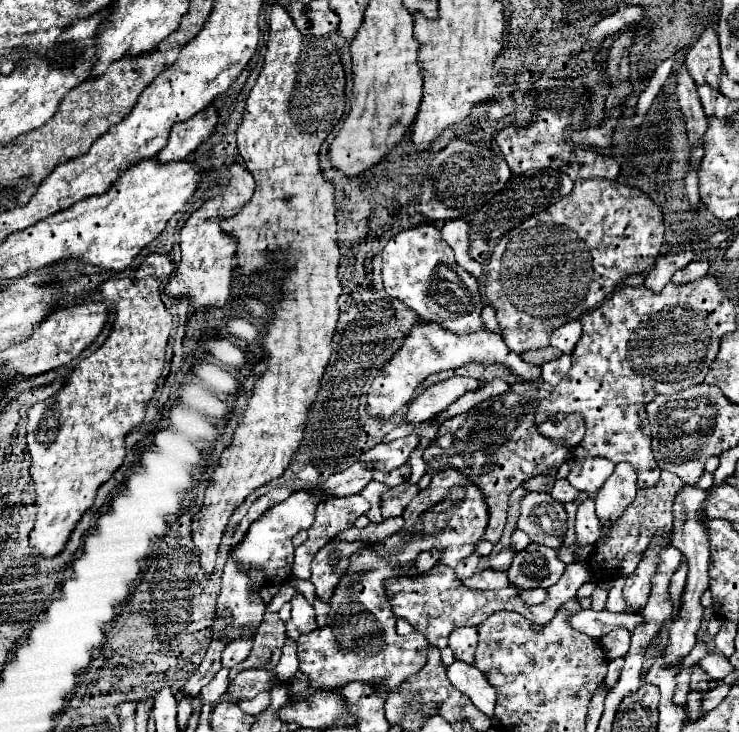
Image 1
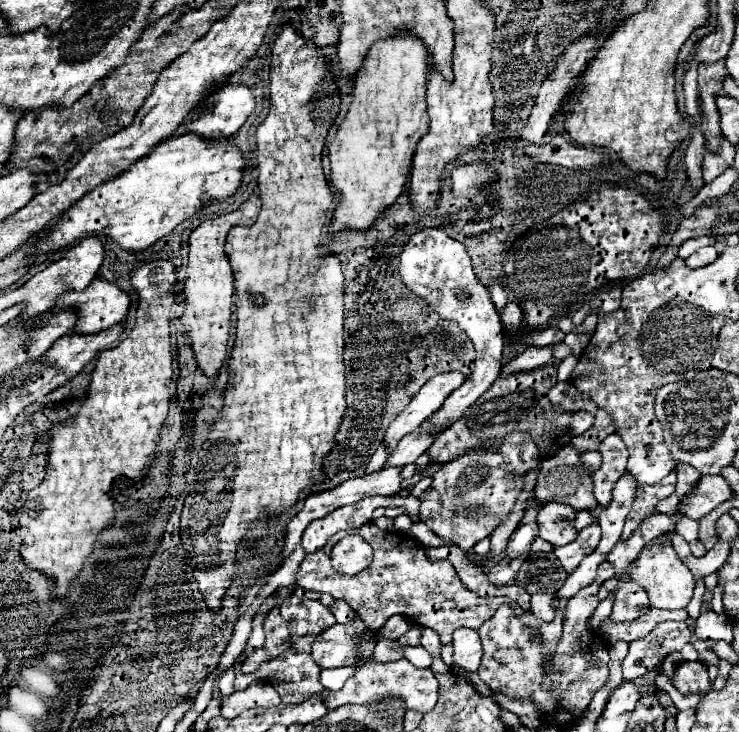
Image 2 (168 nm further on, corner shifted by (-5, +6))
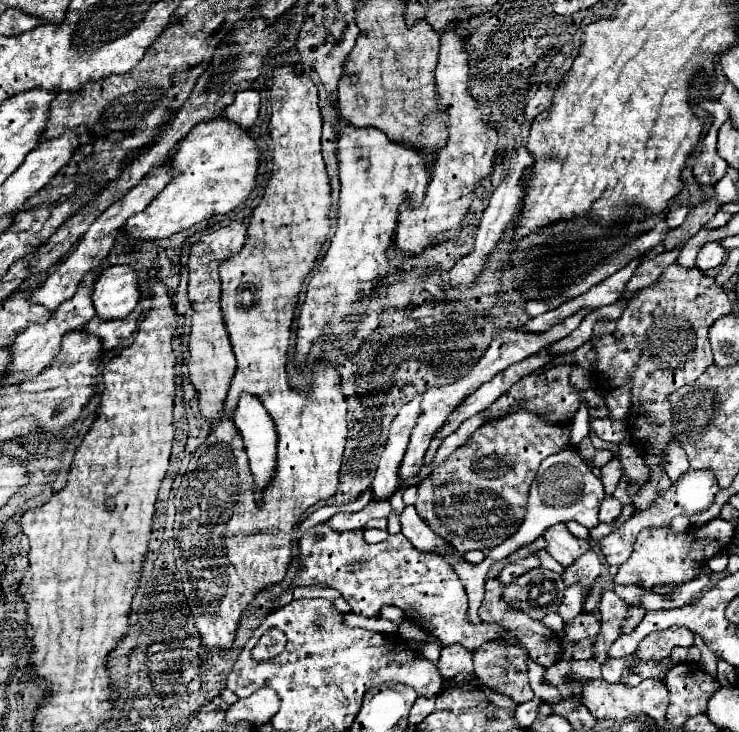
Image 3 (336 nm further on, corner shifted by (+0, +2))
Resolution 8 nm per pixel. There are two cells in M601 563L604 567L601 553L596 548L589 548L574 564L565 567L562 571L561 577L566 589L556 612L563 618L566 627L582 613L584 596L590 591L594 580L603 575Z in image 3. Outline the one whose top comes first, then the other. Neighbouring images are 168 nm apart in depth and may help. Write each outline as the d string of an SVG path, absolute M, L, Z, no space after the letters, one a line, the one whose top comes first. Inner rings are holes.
M589 548L588 551L577 558L574 564L565 567L562 571L561 577L565 586L580 582L585 588L584 594L586 595L593 586L594 580L604 573L601 572L601 563L604 567L601 553L596 548Z
M574 582L573 585L566 586L562 602L556 608L557 614L563 618L566 627L582 613L584 591L585 588L580 582Z

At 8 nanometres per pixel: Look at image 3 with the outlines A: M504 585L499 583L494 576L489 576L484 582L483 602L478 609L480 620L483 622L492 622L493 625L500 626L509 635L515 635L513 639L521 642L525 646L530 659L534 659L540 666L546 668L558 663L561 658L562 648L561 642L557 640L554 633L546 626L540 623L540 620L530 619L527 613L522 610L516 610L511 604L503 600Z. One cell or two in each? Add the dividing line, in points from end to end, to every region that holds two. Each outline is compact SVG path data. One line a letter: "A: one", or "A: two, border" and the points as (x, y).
A: one

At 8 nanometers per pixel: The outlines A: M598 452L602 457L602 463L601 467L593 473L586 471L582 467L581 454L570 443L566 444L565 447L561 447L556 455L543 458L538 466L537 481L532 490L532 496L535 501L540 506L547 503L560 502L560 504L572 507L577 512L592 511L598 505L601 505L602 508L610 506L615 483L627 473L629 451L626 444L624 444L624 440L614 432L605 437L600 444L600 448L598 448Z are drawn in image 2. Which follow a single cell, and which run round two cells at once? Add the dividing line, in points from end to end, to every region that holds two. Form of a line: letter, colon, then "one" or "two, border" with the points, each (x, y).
A: two, border (593, 473), (592, 490), (598, 504)

